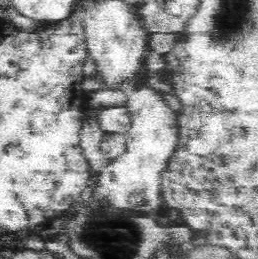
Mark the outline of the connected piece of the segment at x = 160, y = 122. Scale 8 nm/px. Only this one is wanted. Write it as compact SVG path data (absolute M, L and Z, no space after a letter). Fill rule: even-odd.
M146 85L128 91L126 106L103 108L98 114L105 133L125 135L127 152L109 161L101 170L94 189L90 189L94 193L89 194L99 200L100 205L149 215L150 211L157 211L161 215L164 210L161 179L180 140L179 114L170 108L158 90Z

